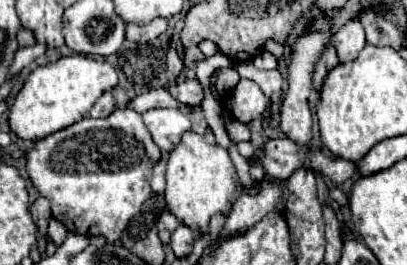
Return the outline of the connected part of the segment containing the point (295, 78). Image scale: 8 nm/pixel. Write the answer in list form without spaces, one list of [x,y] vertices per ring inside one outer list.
[[[321,17],[313,23],[311,31],[305,35],[305,37],[299,37],[297,43],[295,43],[295,53],[291,55],[291,61],[289,61],[289,89],[285,93],[285,99],[281,103],[281,123],[279,127],[283,129],[283,133],[293,139],[295,143],[299,145],[305,145],[309,147],[309,141],[311,141],[311,127],[313,127],[313,119],[311,119],[311,111],[309,111],[309,105],[307,105],[307,97],[309,97],[309,91],[311,91],[311,75],[313,75],[313,67],[317,63],[317,59],[321,57],[323,49],[327,47],[329,39],[331,39],[331,19],[329,17]]]

